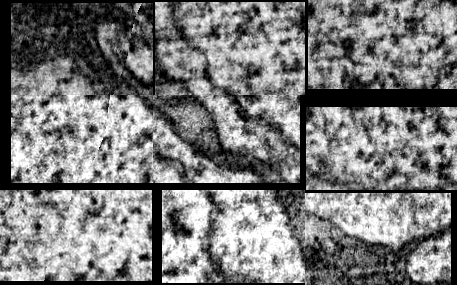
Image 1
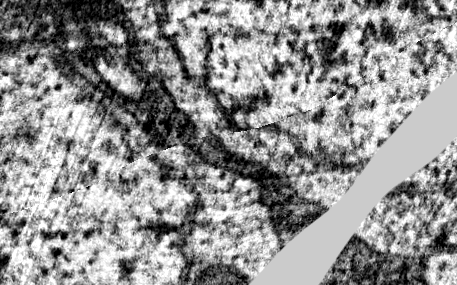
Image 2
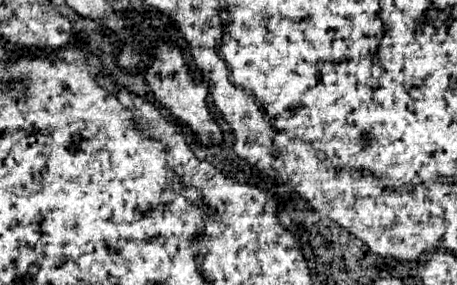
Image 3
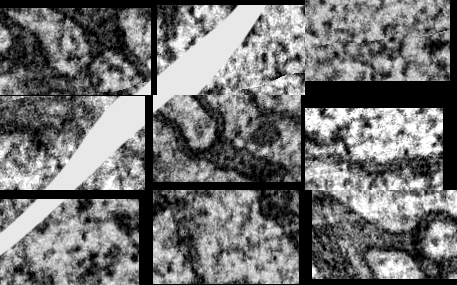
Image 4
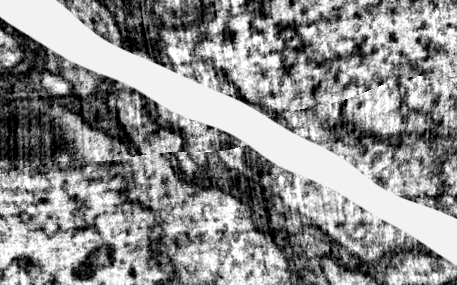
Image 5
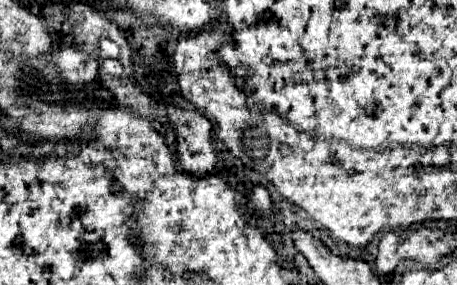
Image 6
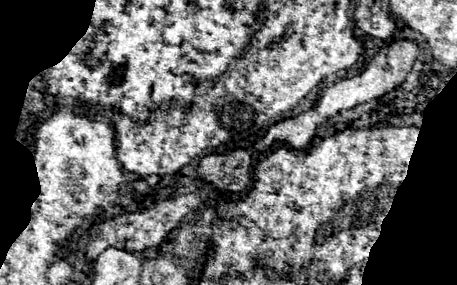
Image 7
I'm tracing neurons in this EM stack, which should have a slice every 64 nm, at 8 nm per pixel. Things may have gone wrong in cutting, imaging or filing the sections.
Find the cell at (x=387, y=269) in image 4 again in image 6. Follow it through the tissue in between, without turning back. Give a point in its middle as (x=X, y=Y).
(x=353, y=281)

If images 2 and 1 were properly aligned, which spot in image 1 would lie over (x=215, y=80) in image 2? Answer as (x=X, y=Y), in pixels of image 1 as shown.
(x=237, y=77)

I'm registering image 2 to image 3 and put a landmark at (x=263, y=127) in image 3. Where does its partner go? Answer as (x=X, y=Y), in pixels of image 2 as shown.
(x=223, y=119)

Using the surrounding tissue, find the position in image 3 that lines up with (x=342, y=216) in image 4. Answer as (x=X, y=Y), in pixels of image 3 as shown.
(x=341, y=239)

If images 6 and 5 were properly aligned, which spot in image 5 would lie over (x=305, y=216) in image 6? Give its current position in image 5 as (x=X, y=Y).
(x=311, y=226)

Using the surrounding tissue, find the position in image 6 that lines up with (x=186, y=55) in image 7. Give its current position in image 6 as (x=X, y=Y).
(x=301, y=78)

